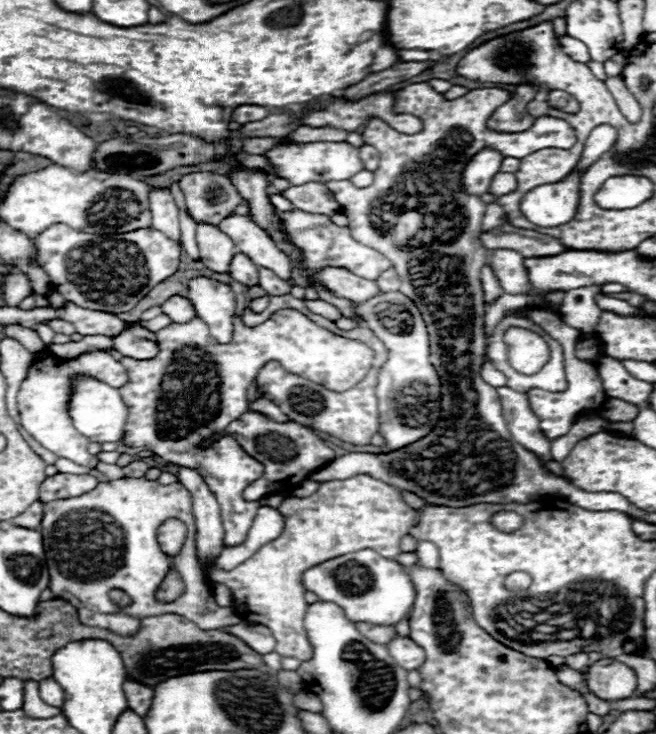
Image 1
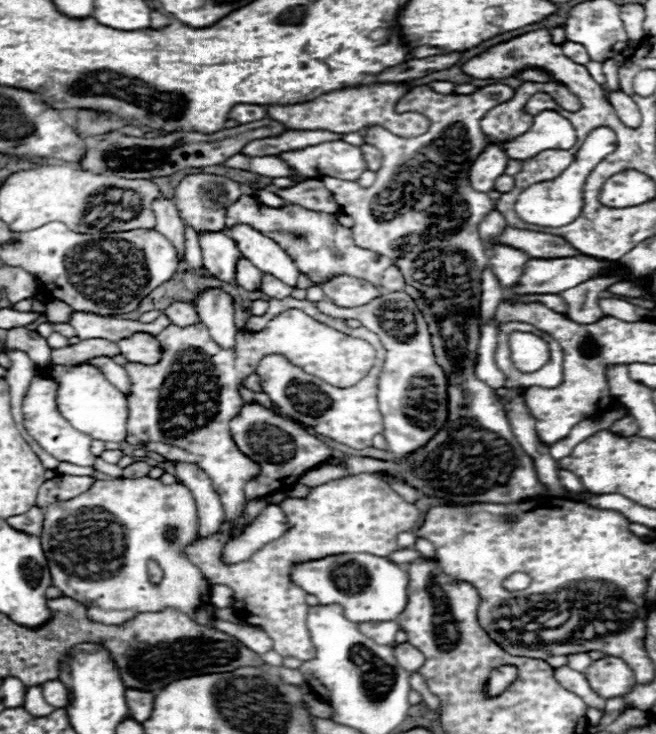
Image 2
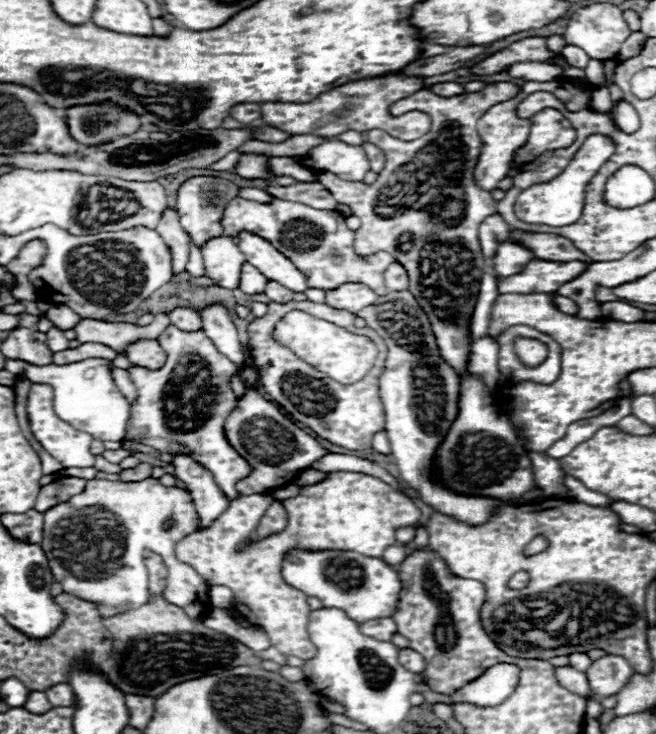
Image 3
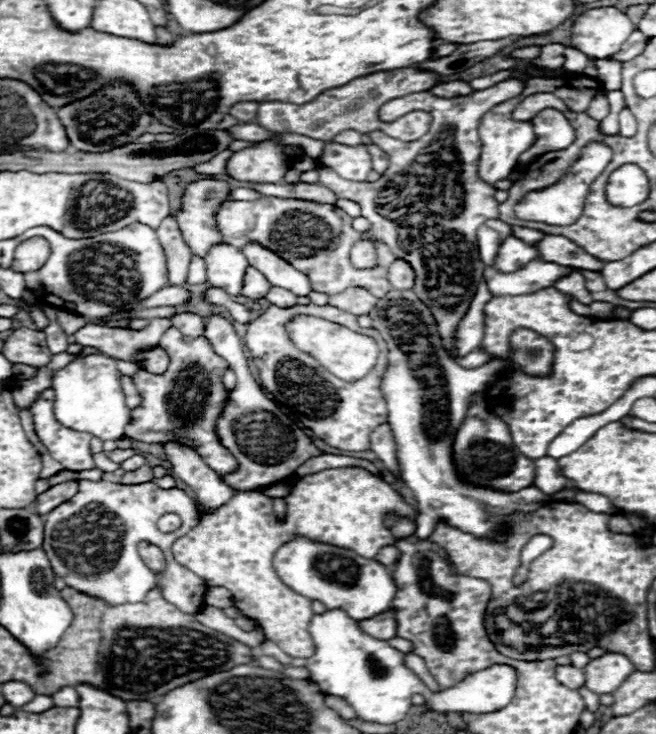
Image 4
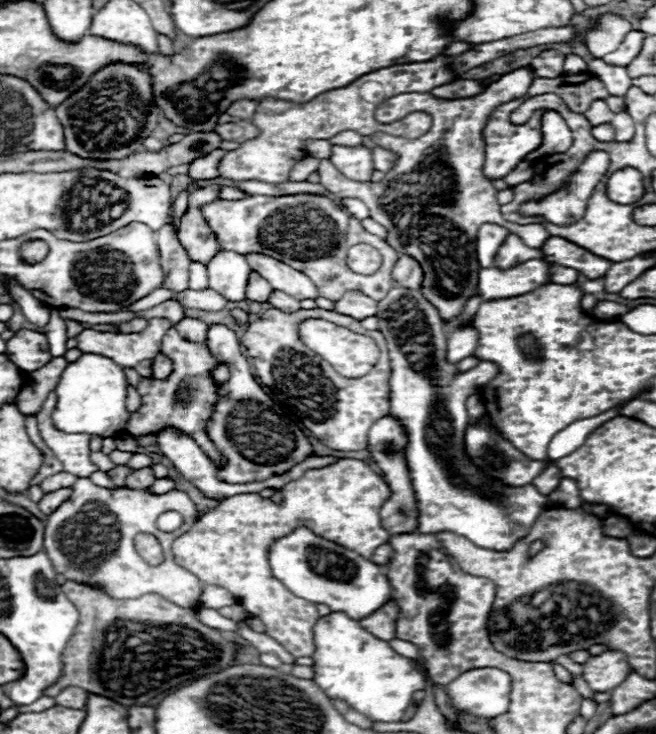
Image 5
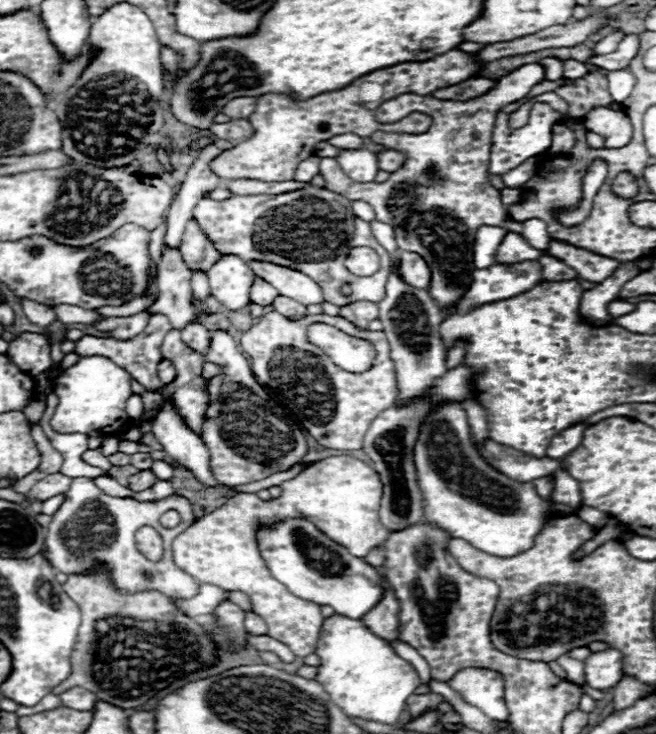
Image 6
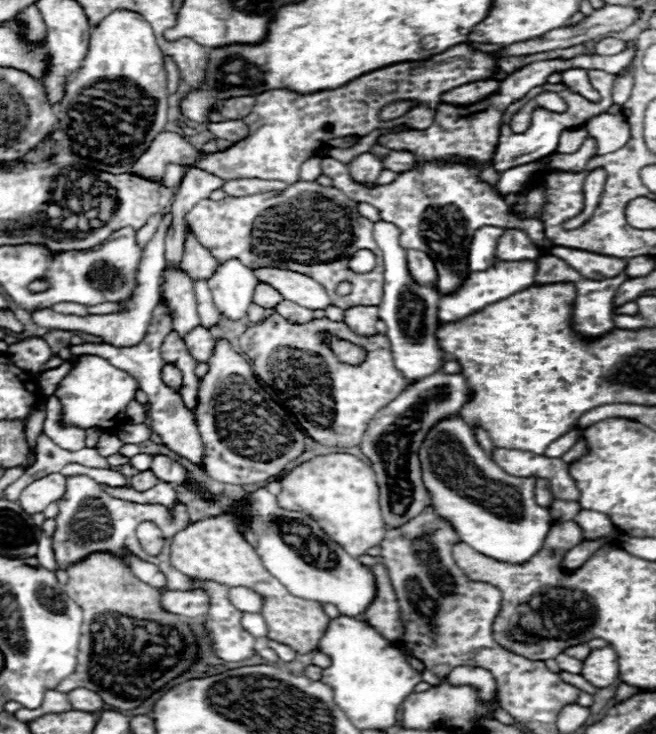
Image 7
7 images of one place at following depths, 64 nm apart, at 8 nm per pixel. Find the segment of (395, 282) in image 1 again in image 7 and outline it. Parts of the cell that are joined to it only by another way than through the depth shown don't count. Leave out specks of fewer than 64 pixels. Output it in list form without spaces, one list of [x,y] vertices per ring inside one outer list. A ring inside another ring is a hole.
[[[408,250],[408,268],[410,274],[414,276],[414,280],[418,284],[428,284],[428,282],[436,282],[438,274],[436,274],[436,266],[432,262],[432,258],[422,252],[422,250]]]

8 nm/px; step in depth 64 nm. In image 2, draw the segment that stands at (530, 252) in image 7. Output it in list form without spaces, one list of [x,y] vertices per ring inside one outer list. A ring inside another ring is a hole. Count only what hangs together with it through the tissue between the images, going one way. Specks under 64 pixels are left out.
[[[496,246],[490,254],[490,268],[504,288],[510,288],[524,272],[524,264],[530,260],[526,252],[508,246]]]

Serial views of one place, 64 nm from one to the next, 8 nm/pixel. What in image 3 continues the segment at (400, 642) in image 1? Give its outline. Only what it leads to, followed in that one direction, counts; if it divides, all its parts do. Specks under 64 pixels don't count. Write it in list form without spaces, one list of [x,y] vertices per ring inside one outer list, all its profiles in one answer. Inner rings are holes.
[[[412,648],[400,650],[398,660],[400,660],[400,664],[402,664],[406,670],[410,670],[410,672],[414,672],[414,674],[420,674],[420,676],[424,674],[424,658],[422,658],[418,652],[414,652]]]

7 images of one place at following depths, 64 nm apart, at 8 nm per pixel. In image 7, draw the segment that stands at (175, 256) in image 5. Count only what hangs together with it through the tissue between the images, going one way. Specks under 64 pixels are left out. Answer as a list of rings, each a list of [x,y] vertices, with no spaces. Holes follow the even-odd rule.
[[[180,268],[176,270],[164,270],[162,272],[162,282],[160,282],[160,292],[168,300],[168,306],[172,310],[172,324],[174,330],[184,338],[190,330],[200,326],[198,310],[196,310],[196,294],[194,286],[184,276]]]

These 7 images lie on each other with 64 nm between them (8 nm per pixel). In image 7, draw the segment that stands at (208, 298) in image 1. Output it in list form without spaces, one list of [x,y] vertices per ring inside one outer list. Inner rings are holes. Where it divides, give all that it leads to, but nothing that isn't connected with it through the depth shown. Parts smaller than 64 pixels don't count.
[[[218,340],[208,366],[208,374],[200,378],[198,404],[194,410],[194,420],[204,444],[204,470],[214,480],[224,484],[256,484],[282,472],[288,462],[296,460],[304,452],[306,436],[292,422],[286,424],[280,420],[280,406],[274,400],[268,400],[270,394],[264,392],[250,364],[238,352],[234,352],[230,342]]]

